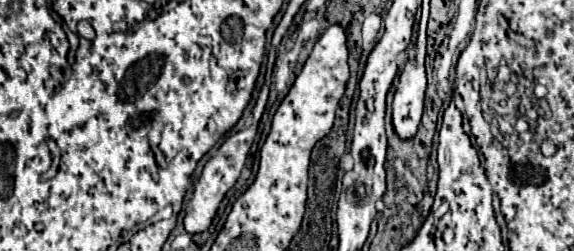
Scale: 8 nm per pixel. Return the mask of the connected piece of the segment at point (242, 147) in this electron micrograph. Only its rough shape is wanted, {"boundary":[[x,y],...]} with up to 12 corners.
{"boundary":[[254,126],[232,134],[206,162],[186,206],[188,234],[206,232],[236,184]]}

